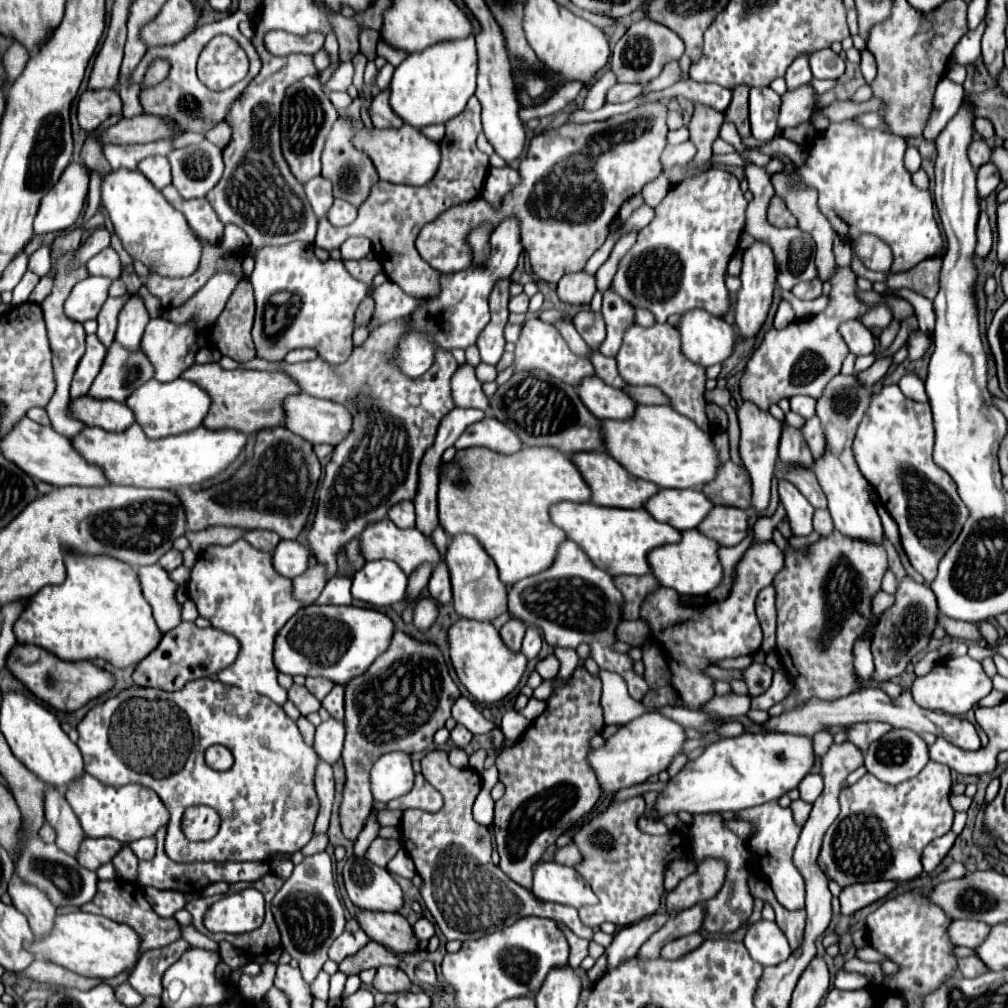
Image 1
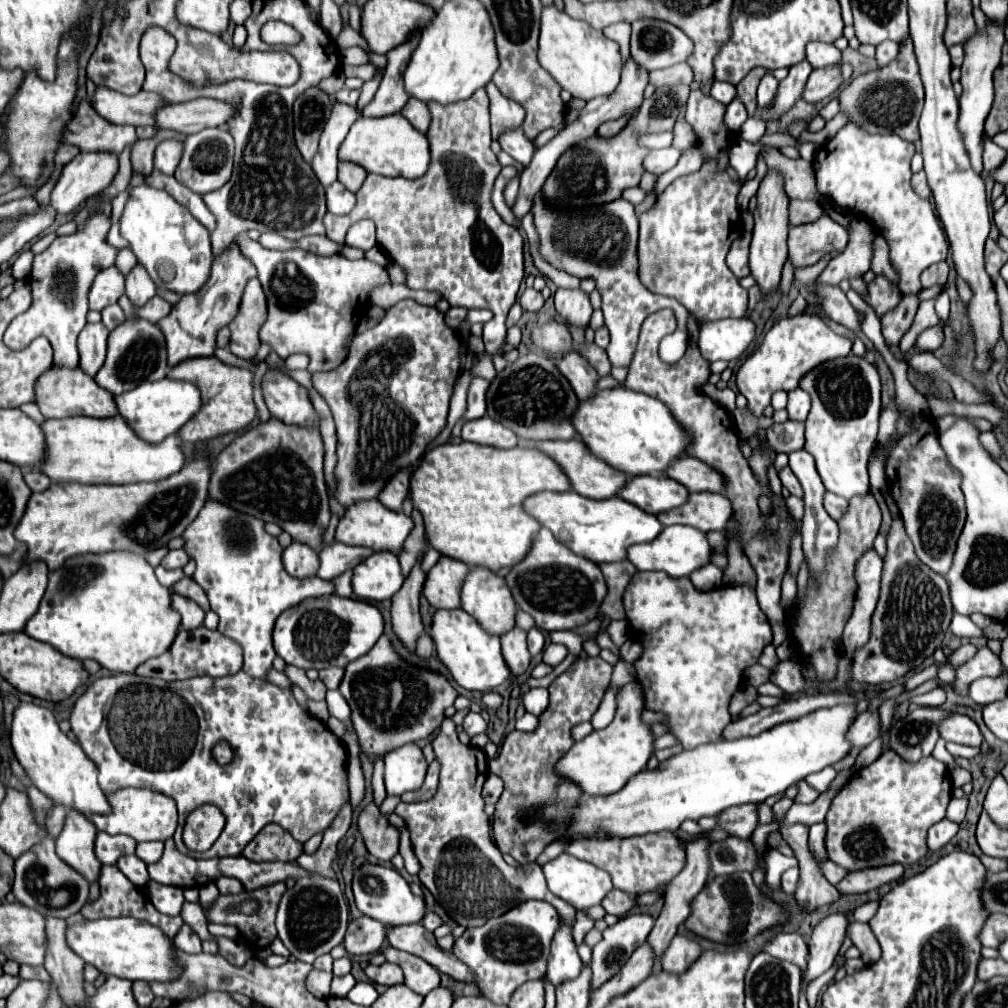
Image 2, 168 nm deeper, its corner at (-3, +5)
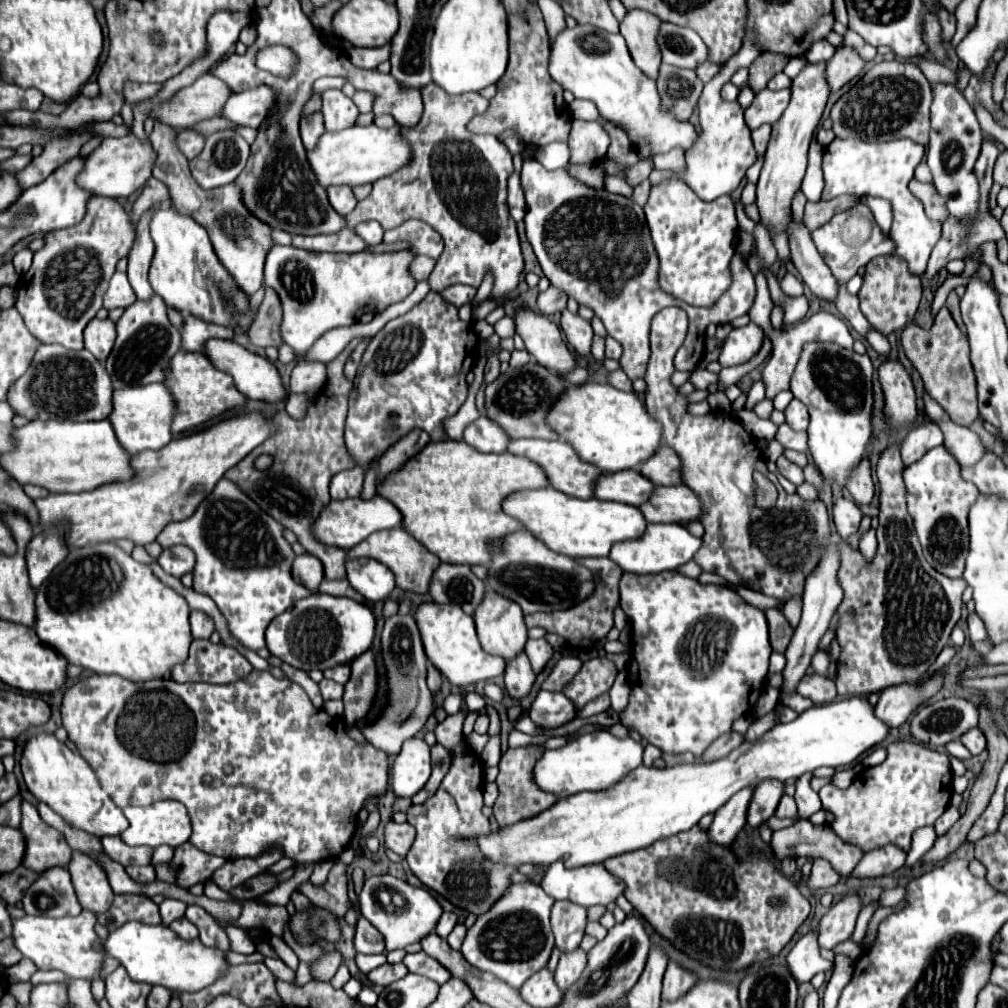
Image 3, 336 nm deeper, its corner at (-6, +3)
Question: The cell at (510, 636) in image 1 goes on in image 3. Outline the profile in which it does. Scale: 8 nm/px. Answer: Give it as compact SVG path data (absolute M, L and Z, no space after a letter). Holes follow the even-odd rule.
M522 652L518 654L512 662L506 664L506 672L504 672L504 686L506 686L506 694L512 700L522 700L530 694L532 684L536 680L536 674L532 672L532 666L528 662L528 656Z

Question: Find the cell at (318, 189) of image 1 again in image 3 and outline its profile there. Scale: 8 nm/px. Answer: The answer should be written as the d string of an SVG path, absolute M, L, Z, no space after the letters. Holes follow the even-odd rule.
M324 90L322 114L326 120L326 130L336 132L336 130L352 126L360 112L356 110L356 104L342 90Z

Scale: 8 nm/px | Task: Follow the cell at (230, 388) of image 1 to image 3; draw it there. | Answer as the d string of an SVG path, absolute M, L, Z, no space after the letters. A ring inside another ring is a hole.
M186 350L174 354L172 362L168 362L168 382L162 384L166 384L172 398L176 398L176 418L172 418L172 434L196 428L206 420L244 404L244 396L236 390L232 378L216 370L204 354L188 354Z

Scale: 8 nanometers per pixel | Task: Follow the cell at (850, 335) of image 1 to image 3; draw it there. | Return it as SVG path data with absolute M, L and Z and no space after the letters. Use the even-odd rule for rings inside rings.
M792 216L788 222L786 234L788 234L792 262L798 268L798 272L802 274L808 288L818 298L832 302L836 298L838 286L836 286L836 280L834 280L830 268L824 266L824 260L820 258L814 242L810 238L810 230L802 222L796 222Z

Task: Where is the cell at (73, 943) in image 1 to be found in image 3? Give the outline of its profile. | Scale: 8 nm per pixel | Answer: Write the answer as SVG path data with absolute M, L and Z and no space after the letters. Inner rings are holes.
M128 922L122 928L110 932L108 940L104 940L98 950L118 958L132 980L152 986L160 984L176 992L196 992L204 986L212 986L212 982L216 982L216 978L220 978L220 974L224 974L224 970L230 966L226 952L220 948L208 948L198 938L188 942L168 926L148 926L140 922Z

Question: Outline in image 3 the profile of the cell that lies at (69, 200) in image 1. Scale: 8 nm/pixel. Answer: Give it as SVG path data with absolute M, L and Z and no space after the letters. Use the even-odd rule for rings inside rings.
M128 134L128 138L106 138L86 160L86 166L82 174L78 176L78 184L84 190L90 190L98 196L110 196L110 198L126 198L140 190L144 182L152 176L152 166L156 162L156 150L146 140L138 140L134 134Z

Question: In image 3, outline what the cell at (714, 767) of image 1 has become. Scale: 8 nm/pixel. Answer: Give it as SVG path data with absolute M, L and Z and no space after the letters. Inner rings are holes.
M860 696L842 698L824 706L812 706L810 710L802 712L796 720L788 724L778 724L772 730L768 730L760 740L752 744L742 744L736 750L732 750L726 758L716 762L692 762L692 764L678 764L672 768L646 768L638 766L636 770L630 770L628 776L624 776L616 786L610 786L608 790L596 790L596 792L580 792L568 798L560 798L554 806L548 810L524 818L520 822L514 822L506 828L498 828L496 832L490 832L482 838L476 838L480 852L498 864L508 866L520 866L520 864L534 864L548 868L552 862L562 860L568 868L578 868L586 864L600 864L606 858L612 858L616 854L640 850L644 846L654 844L656 840L674 836L682 830L690 830L698 820L708 814L716 812L720 806L724 806L738 790L744 786L756 786L766 778L776 780L790 780L796 776L802 776L804 772L814 772L820 766L846 766L854 762L862 752L878 746L886 736L890 728L880 722L874 714L874 706Z

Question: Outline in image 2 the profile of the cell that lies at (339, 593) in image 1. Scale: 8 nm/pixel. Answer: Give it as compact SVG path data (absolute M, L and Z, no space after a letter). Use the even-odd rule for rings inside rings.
M213 500L201 508L199 516L183 532L183 538L187 554L197 562L193 580L205 590L211 610L219 616L219 632L241 644L245 656L243 672L255 680L267 680L277 656L271 642L277 616L305 598L335 594L335 584L317 576L289 576L281 562L283 548L275 536L263 530L263 522Z

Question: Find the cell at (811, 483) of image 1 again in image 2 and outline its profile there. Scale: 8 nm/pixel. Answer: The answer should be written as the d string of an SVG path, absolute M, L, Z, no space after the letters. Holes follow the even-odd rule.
M825 492L825 496L823 496L823 506L825 506L825 510L829 512L831 518L839 520L841 514L847 510L847 500L843 500L843 498L839 498L839 496L831 494L831 492Z

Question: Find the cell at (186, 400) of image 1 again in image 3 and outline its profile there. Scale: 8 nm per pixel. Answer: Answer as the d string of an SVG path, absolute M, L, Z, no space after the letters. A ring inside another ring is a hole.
M148 384L148 386L114 390L112 396L114 396L112 414L108 414L108 422L112 422L112 428L120 446L124 446L124 450L128 450L130 456L142 450L158 450L172 440L170 424L172 424L176 404L164 384Z

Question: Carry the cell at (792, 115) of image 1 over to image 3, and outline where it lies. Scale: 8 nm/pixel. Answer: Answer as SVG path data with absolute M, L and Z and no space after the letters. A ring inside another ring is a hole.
M852 46L836 48L836 54L828 60L828 70L826 70L830 90L836 92L852 78L856 78L862 72L864 64L866 64L864 58Z

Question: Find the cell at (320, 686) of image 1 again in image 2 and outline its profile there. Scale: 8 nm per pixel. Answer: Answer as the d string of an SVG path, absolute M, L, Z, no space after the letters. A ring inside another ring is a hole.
M325 668L325 670L319 670L319 678L329 690L337 690L343 680L343 670L341 668Z

